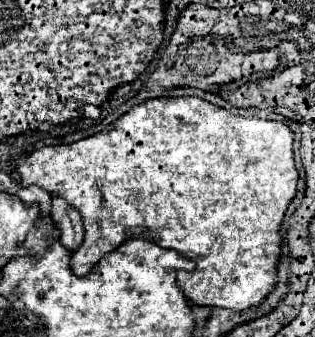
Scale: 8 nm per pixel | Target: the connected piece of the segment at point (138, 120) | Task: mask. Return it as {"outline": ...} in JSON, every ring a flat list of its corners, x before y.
{"outline":[[156,97,156,99,146,99,144,103,134,105,130,111,126,111,122,117,118,117,114,123,110,123,110,129,100,131,96,135,90,135,82,141,74,141,68,145,44,145,30,155,26,155,24,163,18,165,20,173,20,185,38,185,44,191,48,191,52,197,64,197,70,207,74,207,84,223,84,241,76,251,72,251,70,267,74,275,86,275,94,263,114,251,122,241,130,237,140,237,148,239,164,249,176,249,180,255,186,259,192,259,196,263,196,269,190,273,180,273,176,277,176,285,180,291,186,295,186,299,194,305,208,305,208,307,224,307,232,311,242,311,248,307,258,305,276,285,276,263,280,257,280,223,282,217,288,209,290,199,296,193,296,181,298,173,294,169,294,155,292,155,292,131,286,123,282,121,268,121,268,119,256,119,256,117,244,117,234,111,222,109,214,103,208,103,200,97]]}

